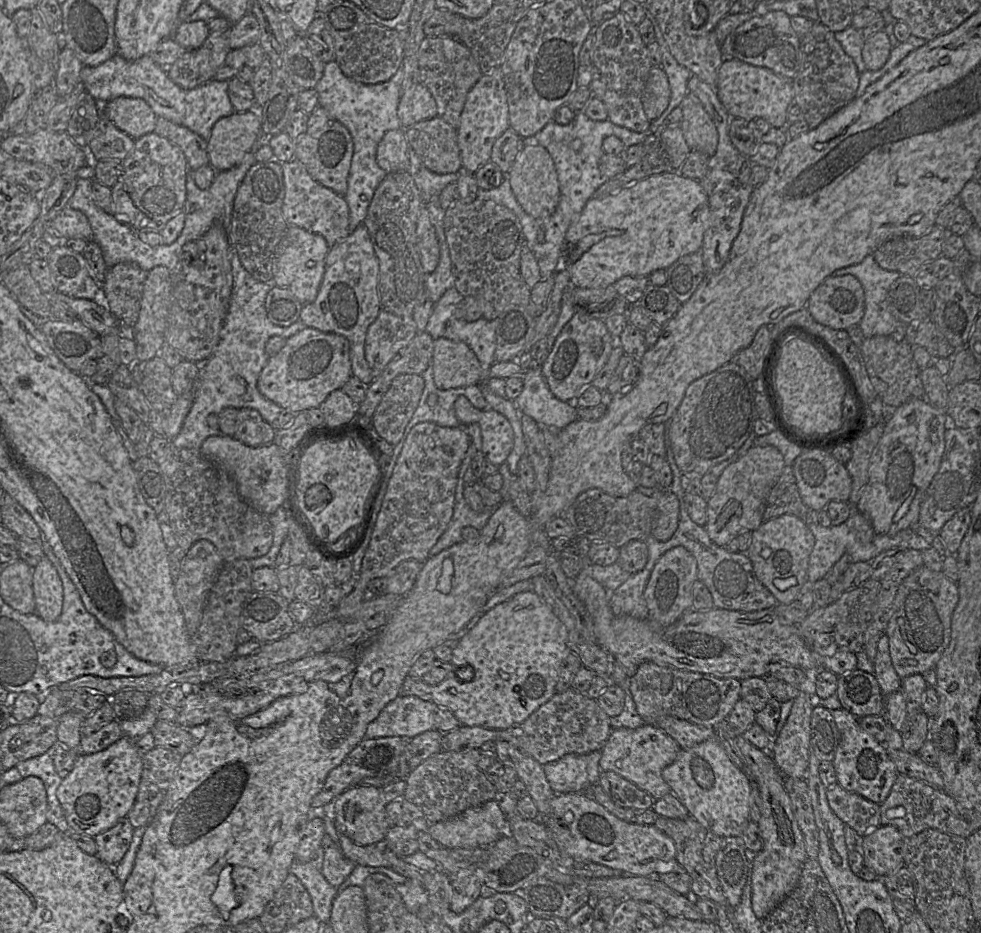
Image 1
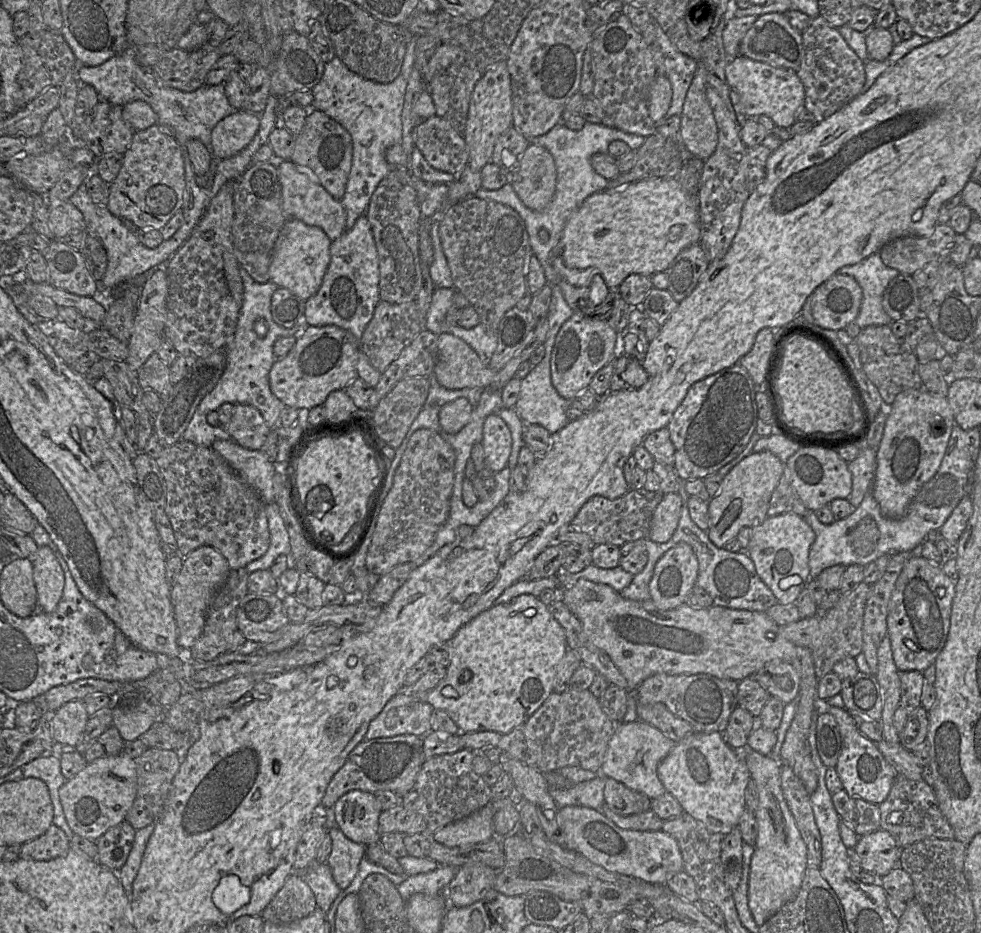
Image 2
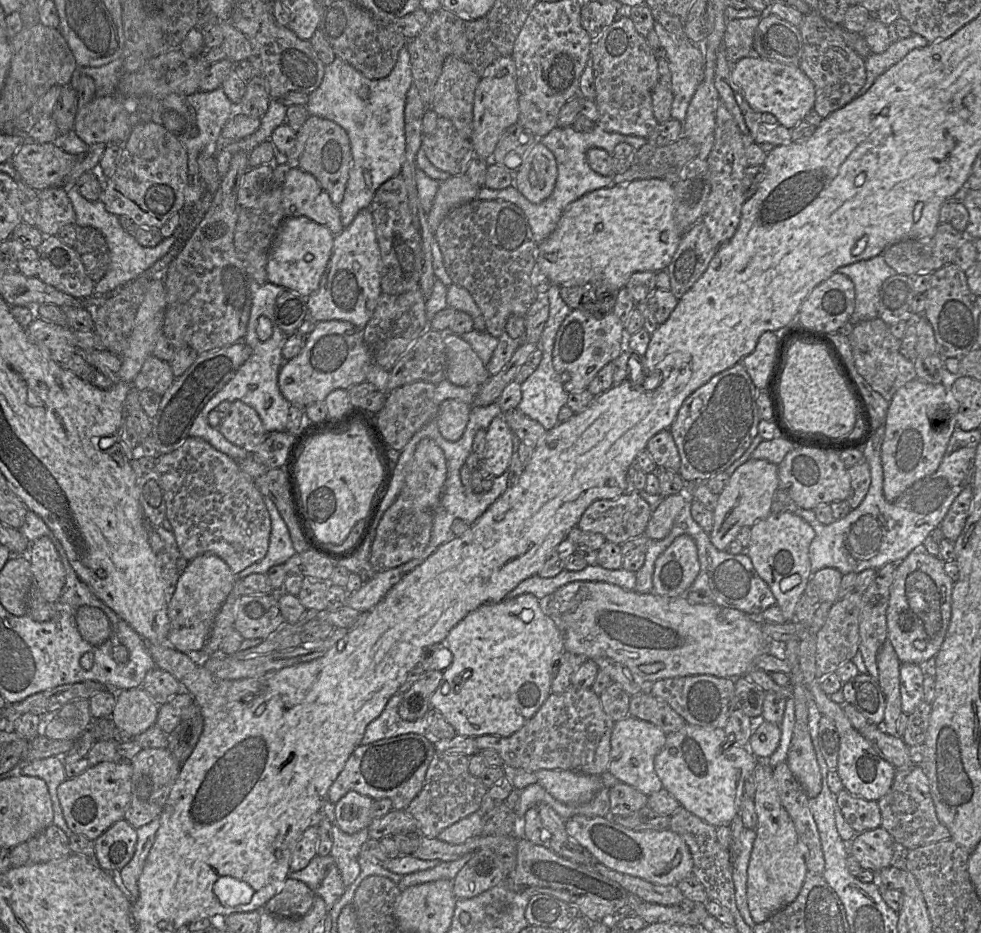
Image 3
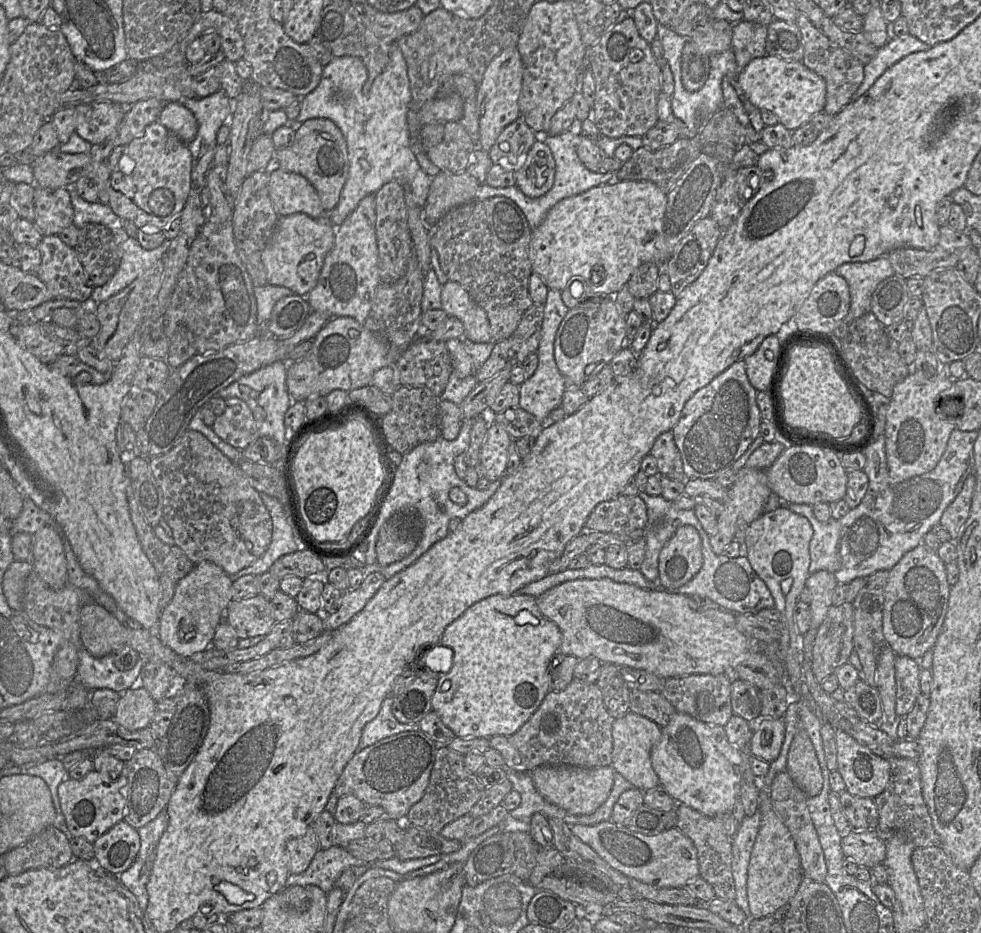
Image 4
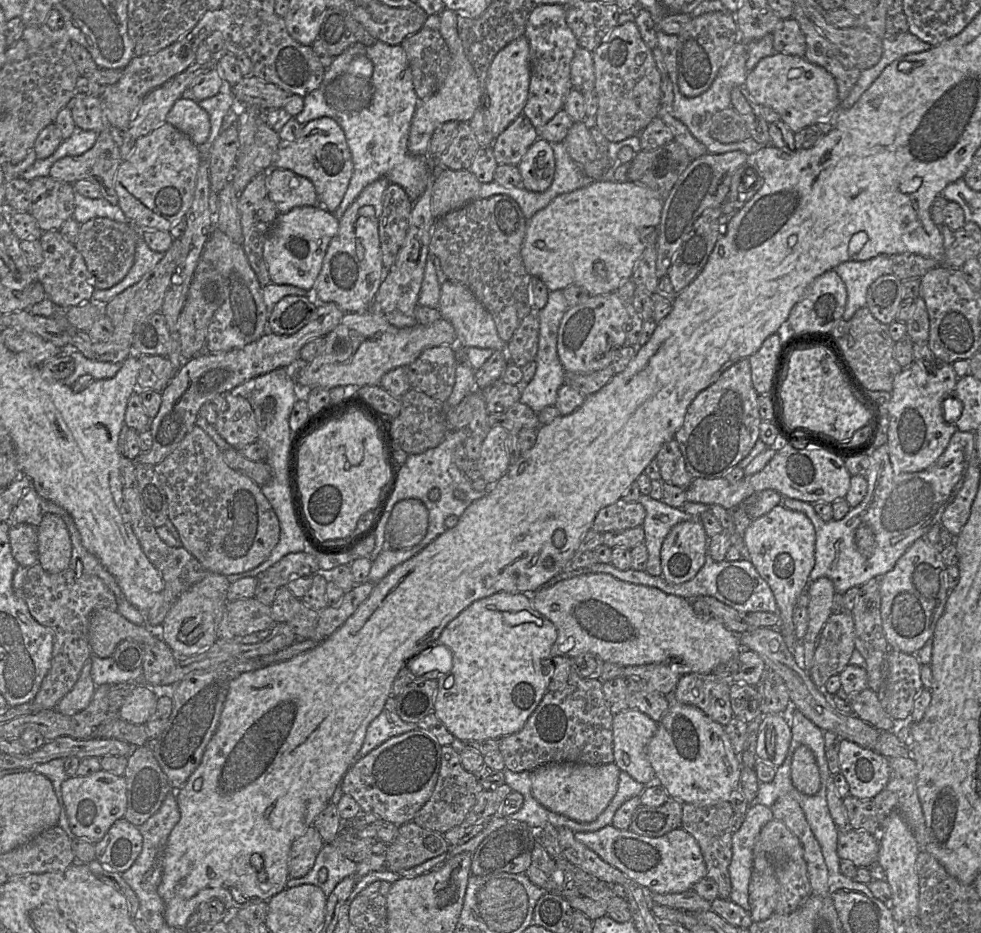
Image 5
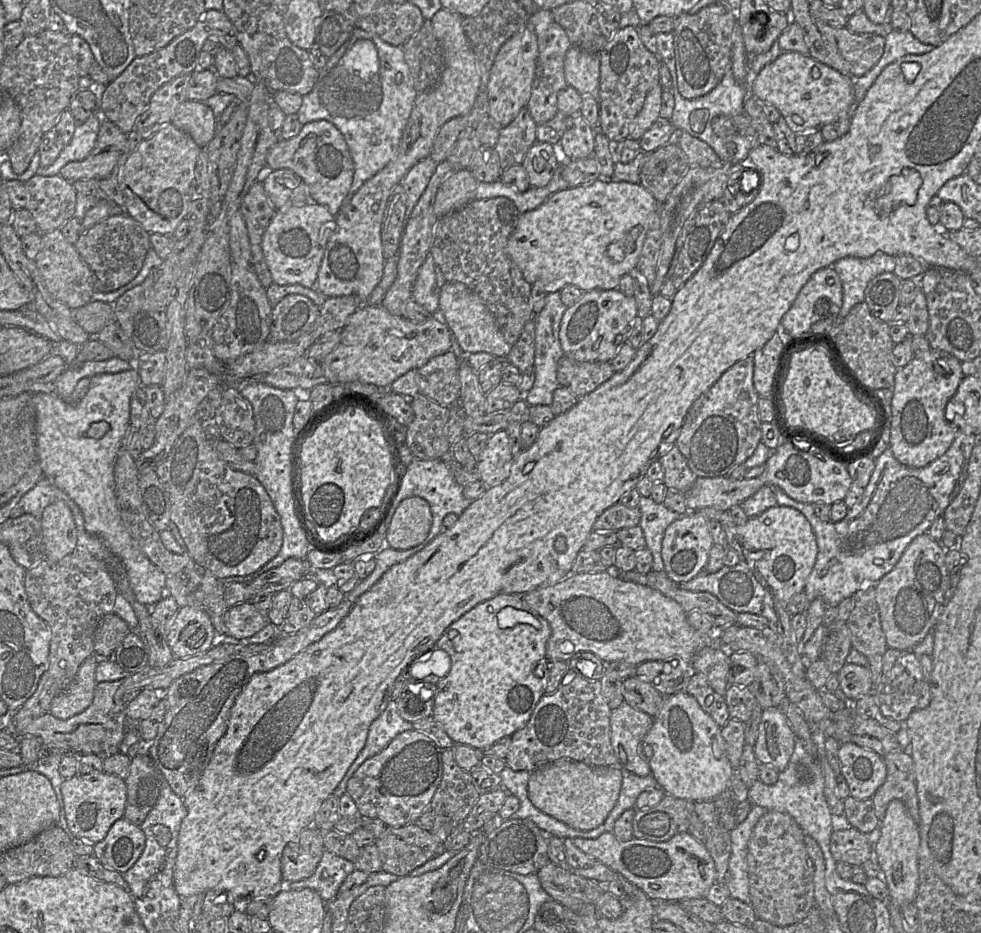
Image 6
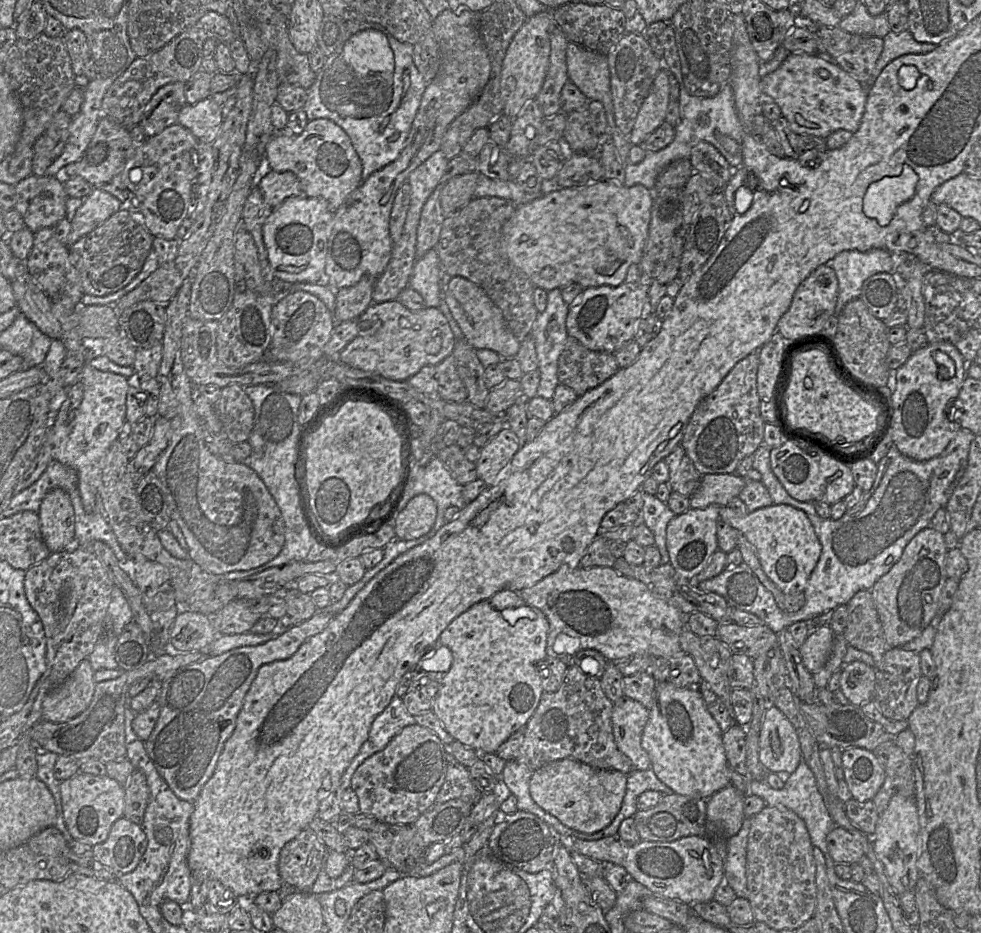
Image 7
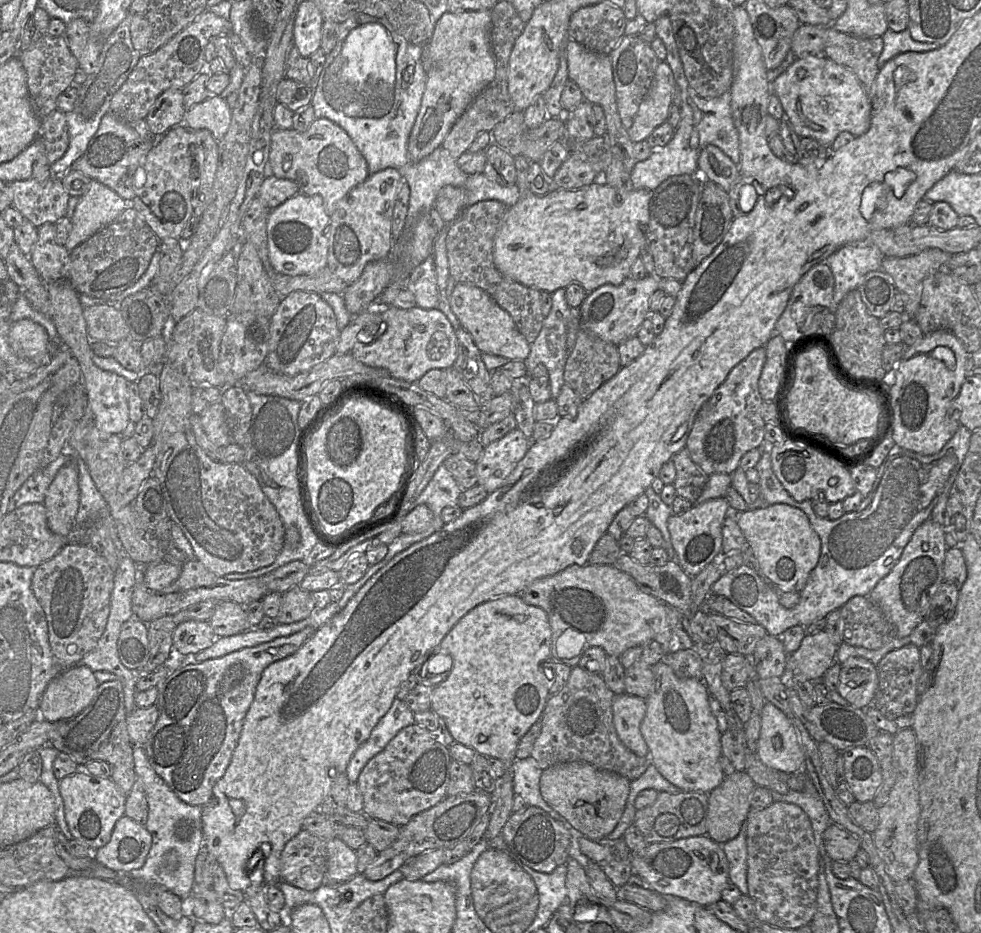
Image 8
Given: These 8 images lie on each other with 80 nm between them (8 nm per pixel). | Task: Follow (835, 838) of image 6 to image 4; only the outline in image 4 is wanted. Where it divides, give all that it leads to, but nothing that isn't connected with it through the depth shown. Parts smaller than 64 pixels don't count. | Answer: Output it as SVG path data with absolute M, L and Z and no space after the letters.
M852 830L841 839L842 852L845 858L851 859L859 867L871 870L883 864L886 857L884 837L877 831Z

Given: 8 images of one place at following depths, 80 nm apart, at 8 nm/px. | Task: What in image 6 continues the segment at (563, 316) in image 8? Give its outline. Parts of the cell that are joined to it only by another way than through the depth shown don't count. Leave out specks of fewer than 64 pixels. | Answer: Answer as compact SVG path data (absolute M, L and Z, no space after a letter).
M551 292L546 297L544 308L534 315L535 321L535 357L534 373L535 380L532 388L524 394L525 402L530 406L551 405L553 393L559 387L557 379L557 367L559 360L564 356L561 347L559 332L562 317L568 307L561 300L561 293Z

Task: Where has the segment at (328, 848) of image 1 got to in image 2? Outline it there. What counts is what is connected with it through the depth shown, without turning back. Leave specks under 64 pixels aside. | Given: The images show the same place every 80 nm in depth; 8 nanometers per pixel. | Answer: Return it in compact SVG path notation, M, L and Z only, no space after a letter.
M339 827L330 828L332 850L327 863L332 876L341 890L347 888L358 873L360 862L365 857L366 846L348 839Z

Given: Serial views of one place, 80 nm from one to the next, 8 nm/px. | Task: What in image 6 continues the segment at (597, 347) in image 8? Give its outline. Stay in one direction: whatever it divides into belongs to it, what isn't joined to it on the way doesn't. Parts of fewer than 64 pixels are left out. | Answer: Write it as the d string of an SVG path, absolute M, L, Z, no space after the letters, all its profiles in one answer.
M567 356L559 360L557 367L559 386L566 387L578 398L597 389L614 373L611 362L579 362Z

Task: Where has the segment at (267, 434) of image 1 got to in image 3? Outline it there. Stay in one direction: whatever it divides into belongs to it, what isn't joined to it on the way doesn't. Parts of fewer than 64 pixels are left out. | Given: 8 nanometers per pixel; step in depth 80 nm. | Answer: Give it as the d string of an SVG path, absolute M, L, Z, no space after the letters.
M240 400L231 403L230 412L221 420L218 430L229 442L250 454L266 433L258 413Z

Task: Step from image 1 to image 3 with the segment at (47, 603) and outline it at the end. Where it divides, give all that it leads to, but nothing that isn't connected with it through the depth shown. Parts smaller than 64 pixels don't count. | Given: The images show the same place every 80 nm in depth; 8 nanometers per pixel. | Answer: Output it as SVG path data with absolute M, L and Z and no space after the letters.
M42 536L31 542L28 558L31 563L33 584L46 601L57 602L66 582L66 571L51 539Z

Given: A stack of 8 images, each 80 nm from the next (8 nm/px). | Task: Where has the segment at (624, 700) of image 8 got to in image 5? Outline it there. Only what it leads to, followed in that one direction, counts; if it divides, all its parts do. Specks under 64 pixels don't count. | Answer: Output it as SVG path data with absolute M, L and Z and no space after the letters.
M628 708L613 716L614 763L621 771L645 785L656 778L645 748L657 728L657 722L636 709Z

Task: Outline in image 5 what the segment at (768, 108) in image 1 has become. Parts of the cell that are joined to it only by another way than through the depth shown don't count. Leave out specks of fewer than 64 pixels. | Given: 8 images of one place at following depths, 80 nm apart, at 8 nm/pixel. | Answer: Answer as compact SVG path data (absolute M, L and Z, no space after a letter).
M774 53L761 59L747 73L743 87L758 105L769 107L778 113L780 120L794 133L816 125L841 103L834 77L823 67L795 55Z

